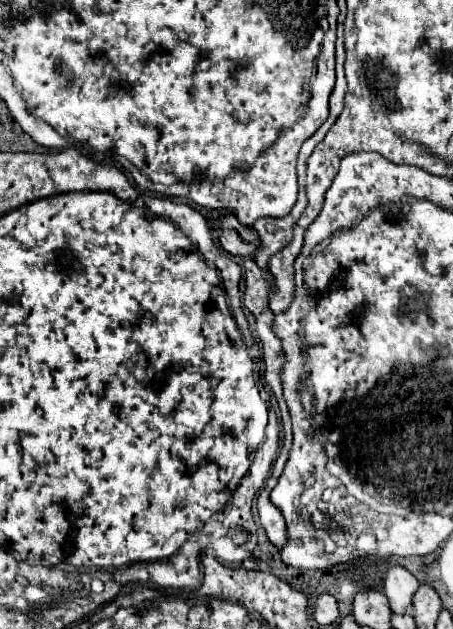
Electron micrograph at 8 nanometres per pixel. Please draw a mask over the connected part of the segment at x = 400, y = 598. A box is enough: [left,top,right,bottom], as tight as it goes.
[383,565,419,613]

